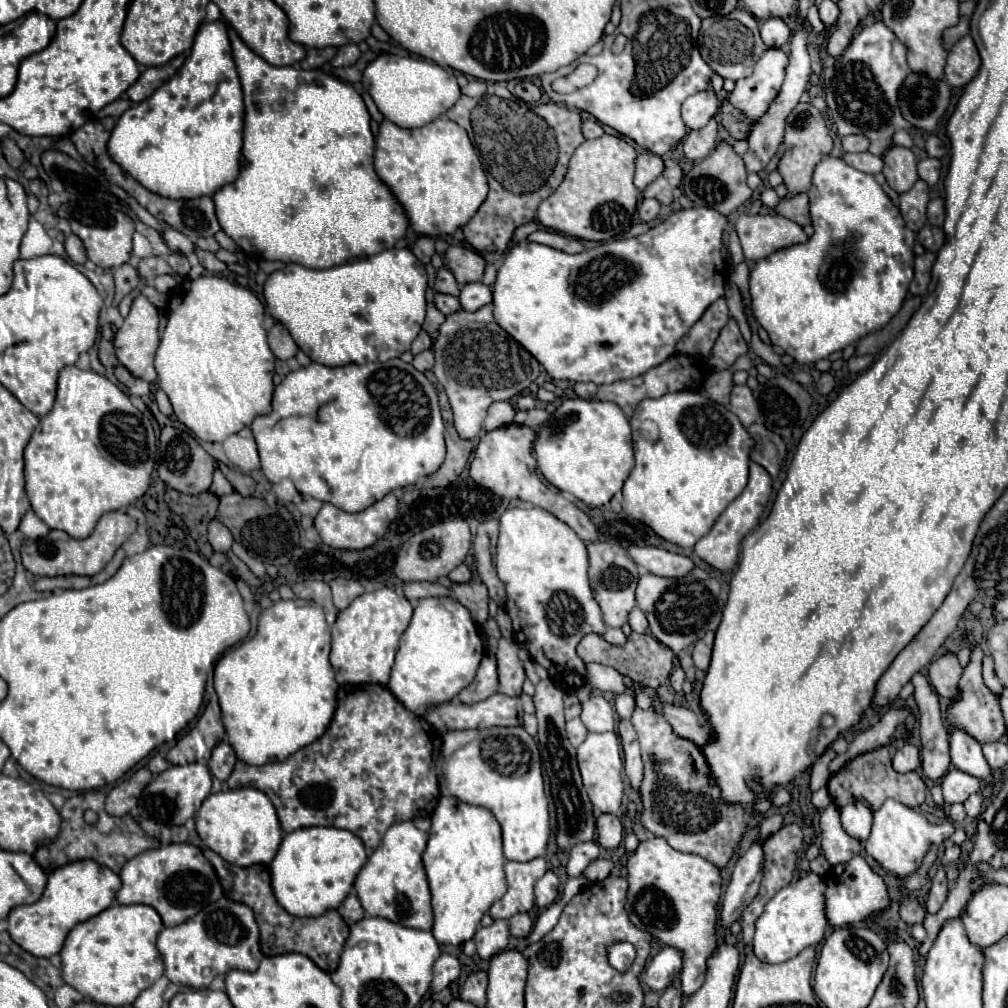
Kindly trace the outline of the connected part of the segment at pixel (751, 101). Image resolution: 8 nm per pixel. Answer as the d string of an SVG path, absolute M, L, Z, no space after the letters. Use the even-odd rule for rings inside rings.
M768 49L754 65L754 73L750 77L738 79L736 81L736 89L730 93L730 103L742 113L746 115L750 121L758 121L760 113L776 99L778 89L784 81L784 69L788 65L788 55L782 49Z

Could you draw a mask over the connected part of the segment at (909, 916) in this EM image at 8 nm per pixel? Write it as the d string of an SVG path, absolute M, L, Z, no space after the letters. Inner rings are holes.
M906 893L902 899L900 899L900 917L904 923L908 925L914 925L914 923L922 923L926 911L924 907L918 903L918 899L912 895L912 893Z

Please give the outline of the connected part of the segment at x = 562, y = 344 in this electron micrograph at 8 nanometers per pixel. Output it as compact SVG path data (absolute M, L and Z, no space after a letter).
M692 207L692 209L682 209L678 213L672 213L666 221L658 223L652 227L648 233L642 233L632 239L620 239L620 241L608 241L598 247L592 247L588 251L568 255L564 251L552 249L548 245L540 243L518 243L512 245L514 251L508 253L504 259L502 267L498 269L496 283L492 287L494 293L494 319L500 323L500 327L512 335L544 369L554 381L580 381L580 383L596 383L596 385L606 385L614 383L620 379L632 379L642 375L644 371L664 363L676 349L676 343L690 331L690 327L704 315L704 311L720 297L724 297L724 287L726 287L726 263L722 259L722 231L726 227L726 217L720 215L718 211L712 211L710 207Z

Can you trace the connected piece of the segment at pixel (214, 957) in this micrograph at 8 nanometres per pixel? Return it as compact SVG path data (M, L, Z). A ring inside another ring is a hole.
M226 897L210 903L182 925L164 927L158 935L158 951L164 961L164 975L172 983L188 985L194 989L208 987L214 977L224 975L230 969L256 971L262 961L258 925L254 921L252 909Z

